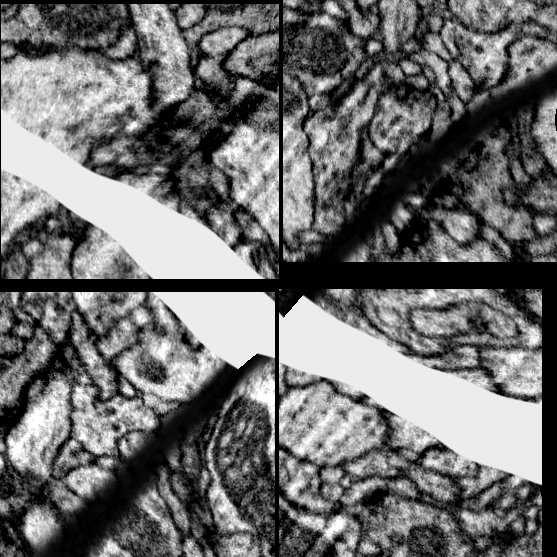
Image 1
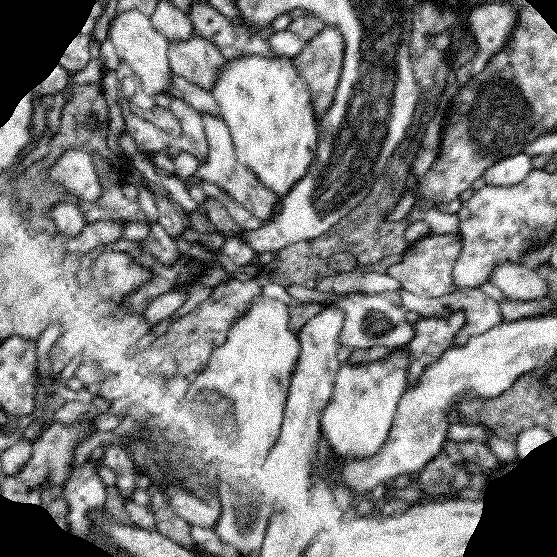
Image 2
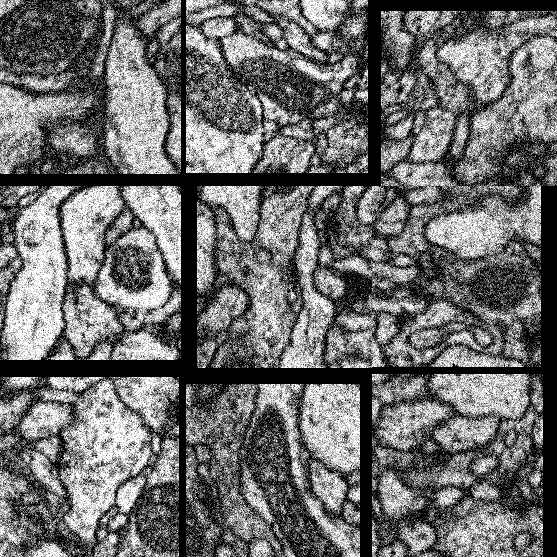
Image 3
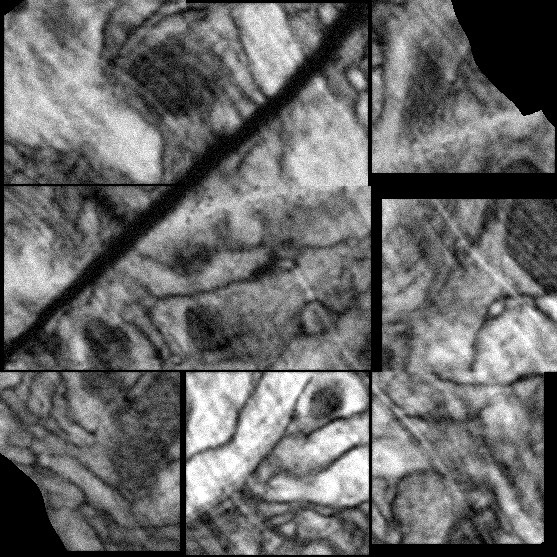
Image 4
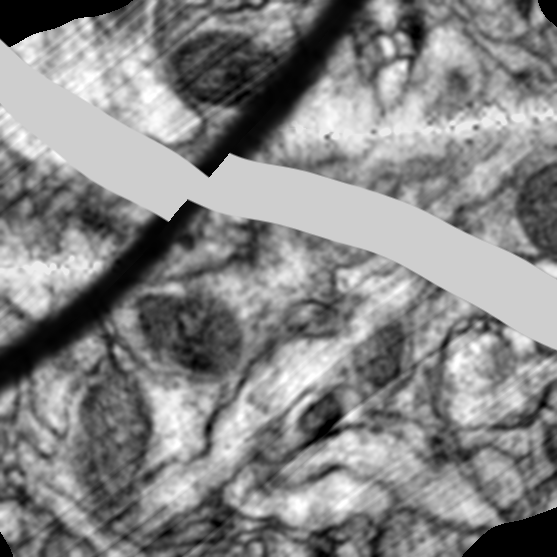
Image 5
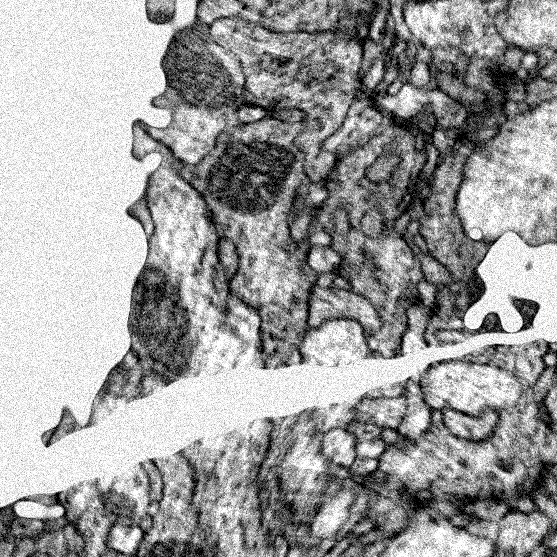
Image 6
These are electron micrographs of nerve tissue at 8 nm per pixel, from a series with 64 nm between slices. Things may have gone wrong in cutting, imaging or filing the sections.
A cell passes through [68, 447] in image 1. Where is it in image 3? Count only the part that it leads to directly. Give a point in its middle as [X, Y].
[4, 415]

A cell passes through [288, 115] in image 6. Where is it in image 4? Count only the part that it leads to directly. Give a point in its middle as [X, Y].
[135, 313]

